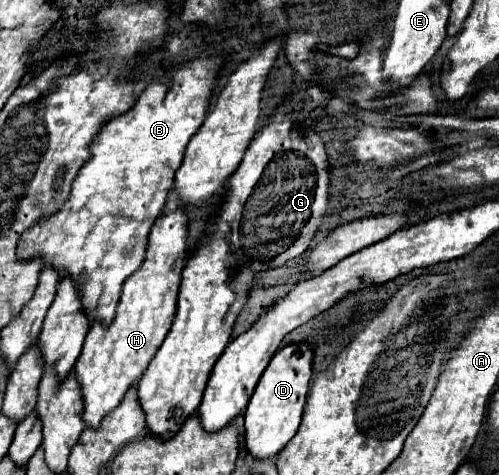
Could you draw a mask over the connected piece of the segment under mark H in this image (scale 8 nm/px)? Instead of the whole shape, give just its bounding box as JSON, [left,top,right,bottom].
[74,198,188,428]

